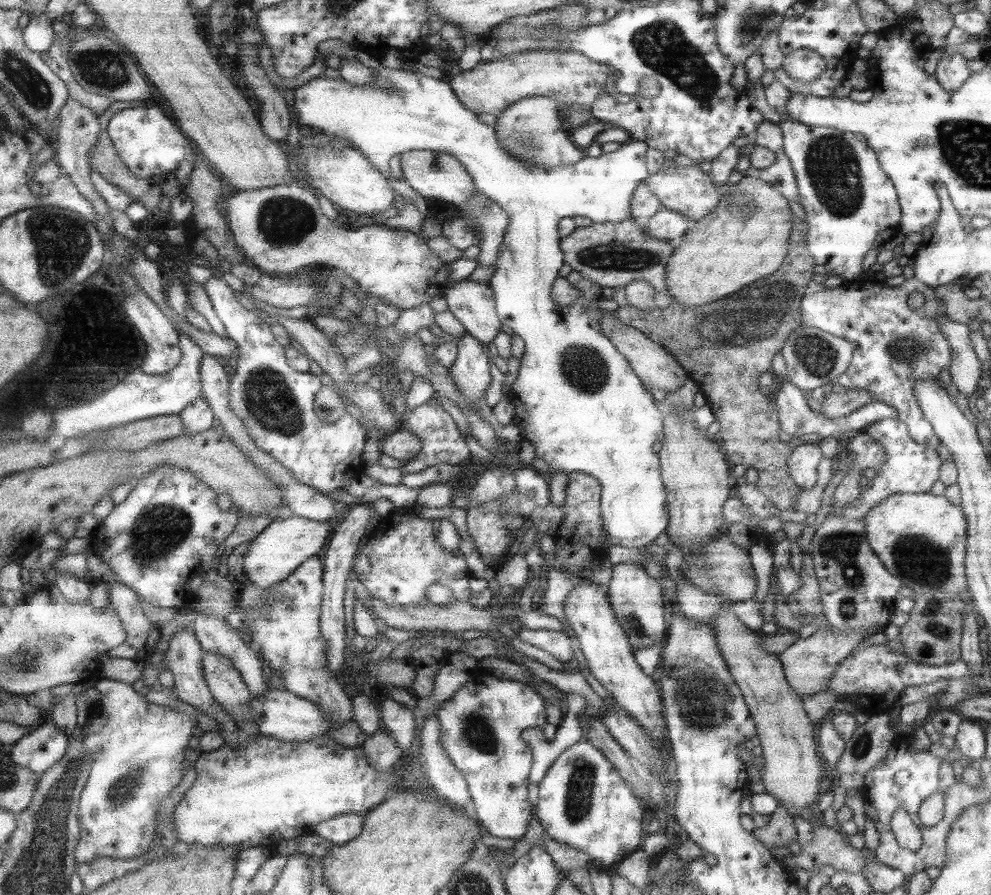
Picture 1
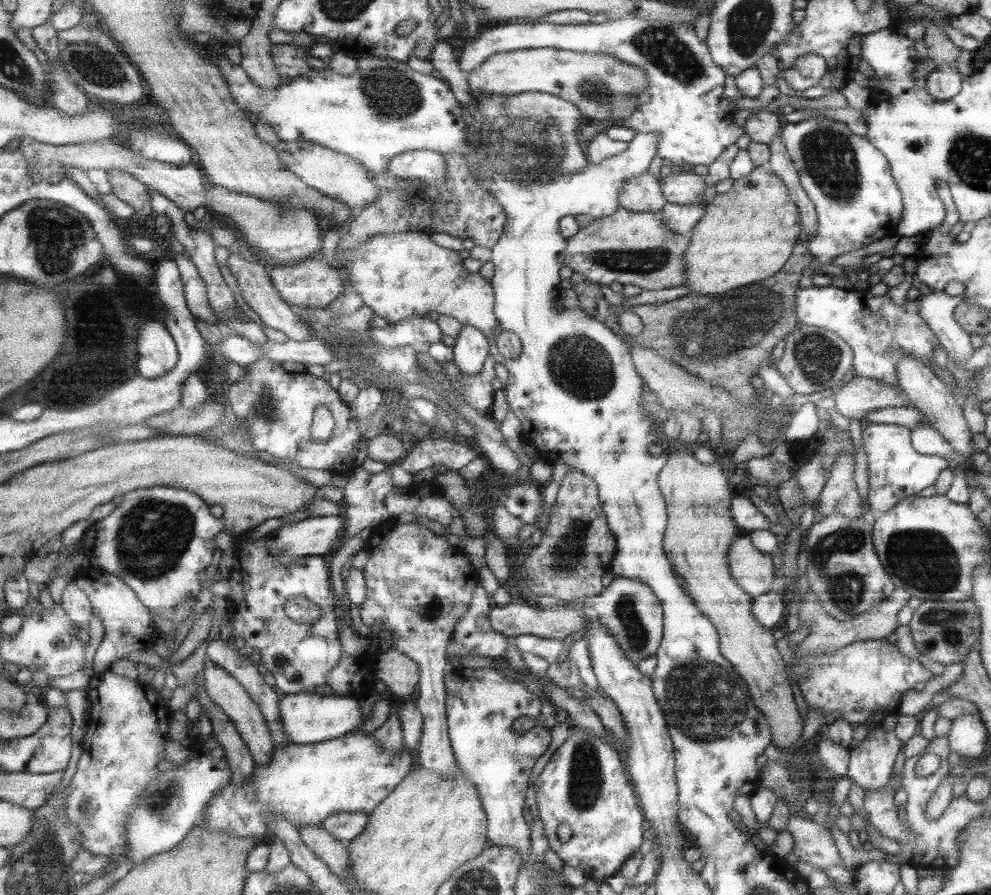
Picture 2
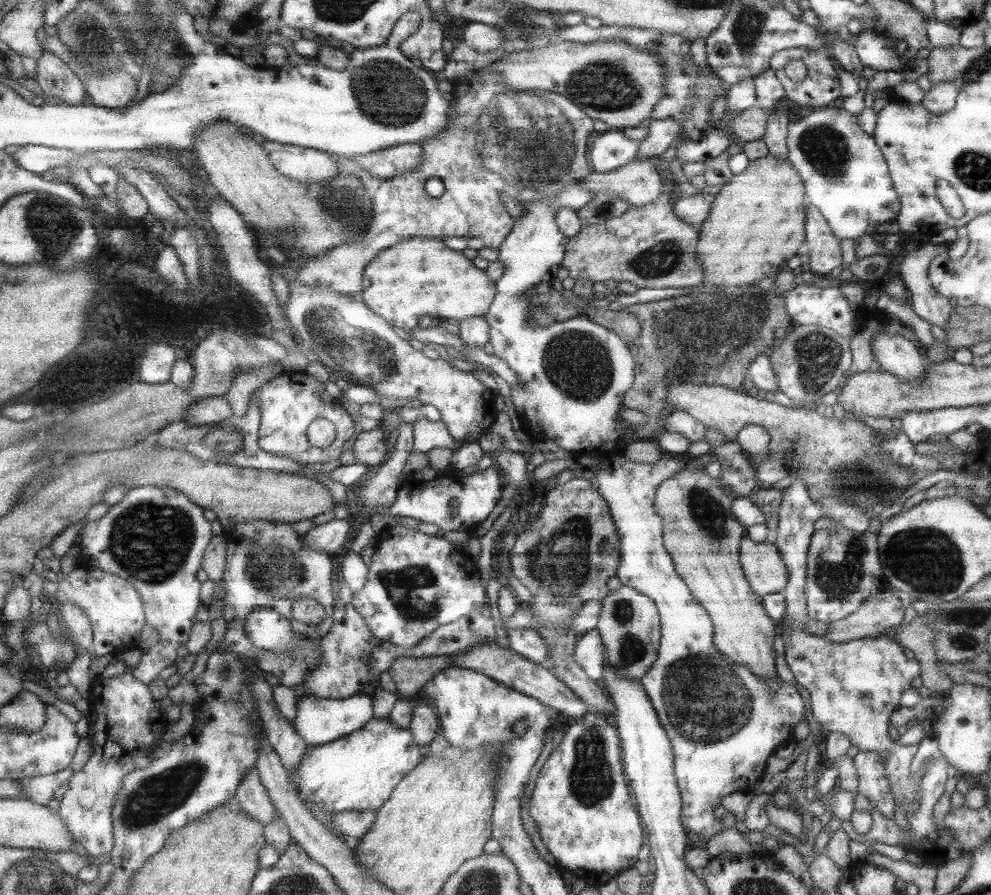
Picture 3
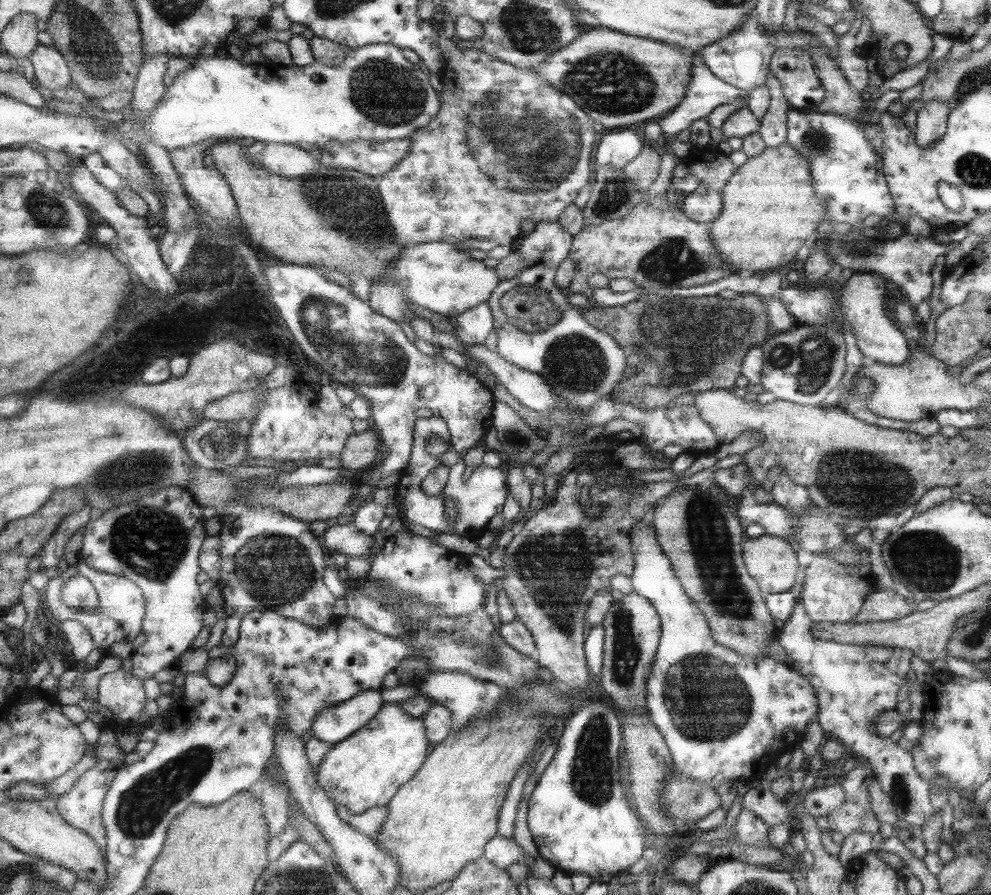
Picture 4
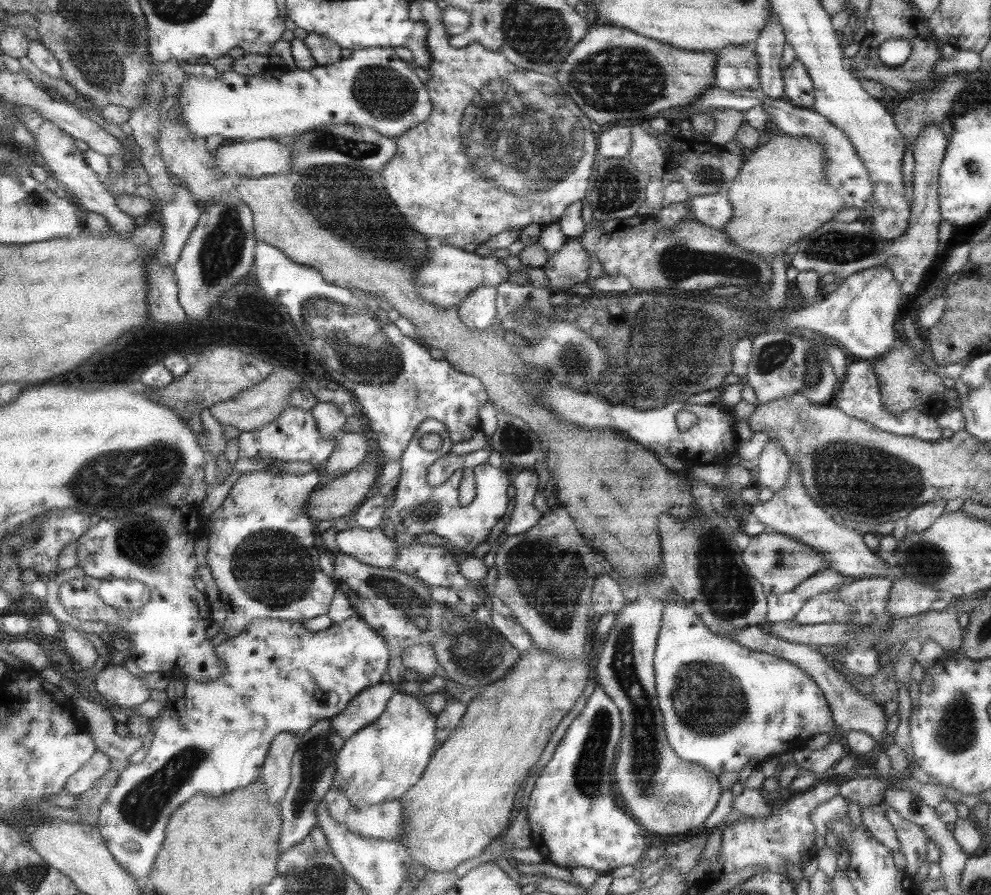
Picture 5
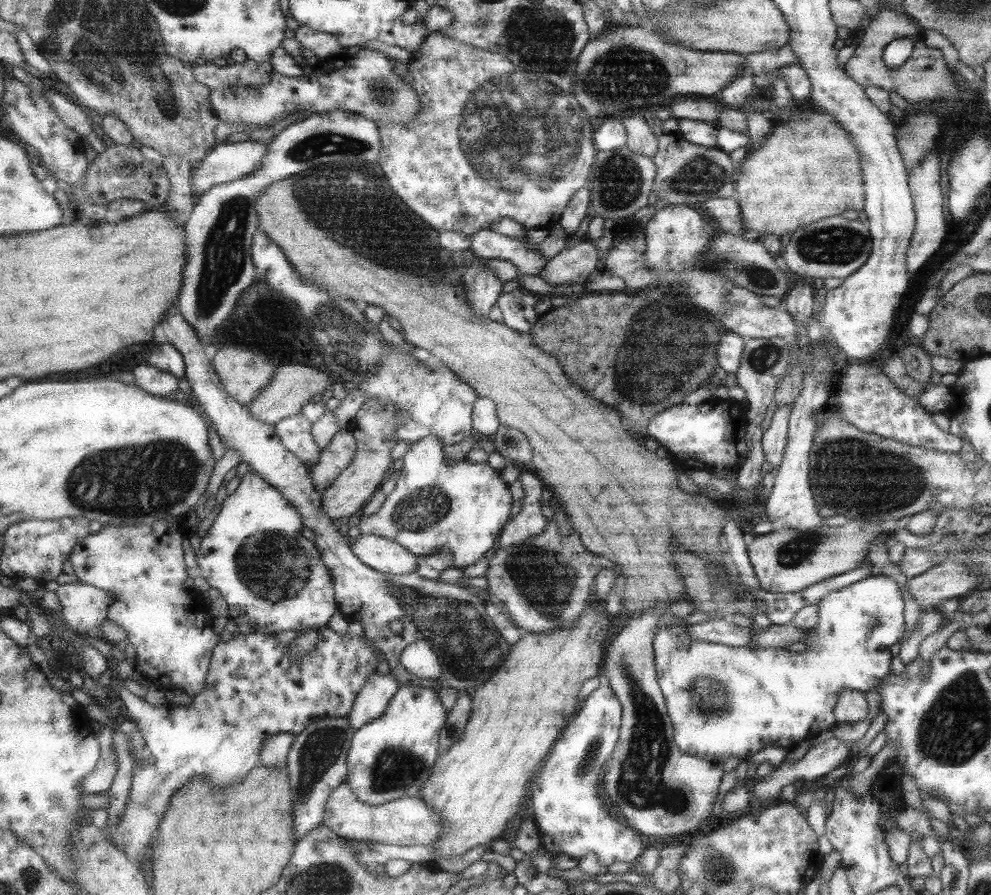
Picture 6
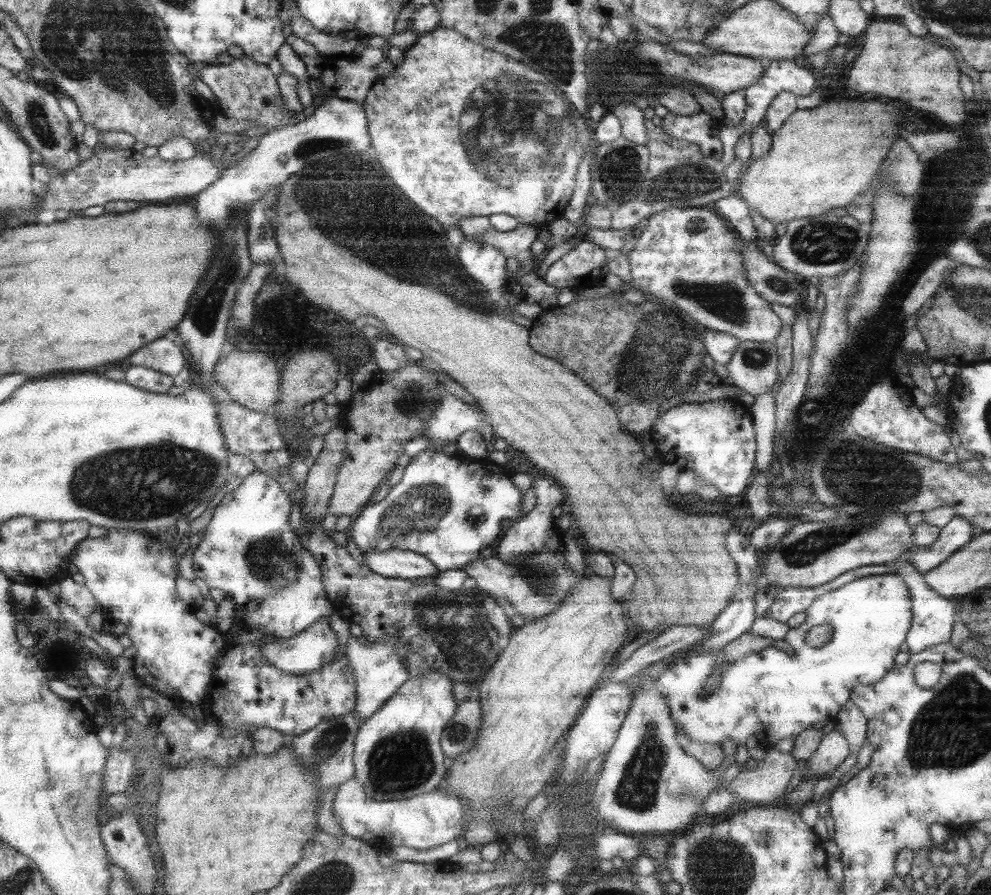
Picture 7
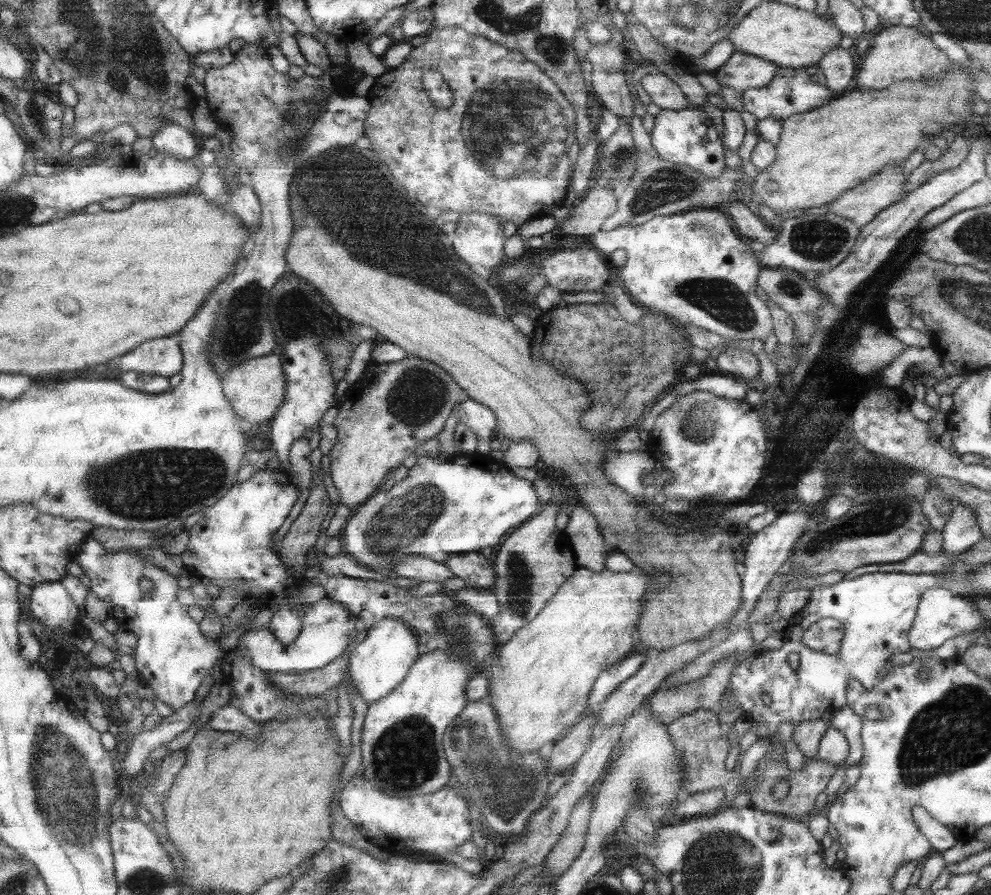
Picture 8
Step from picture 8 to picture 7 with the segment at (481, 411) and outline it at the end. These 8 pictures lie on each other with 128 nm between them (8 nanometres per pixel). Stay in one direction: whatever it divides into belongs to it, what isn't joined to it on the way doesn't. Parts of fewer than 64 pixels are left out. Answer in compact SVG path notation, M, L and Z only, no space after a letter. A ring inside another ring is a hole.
M444 390L438 410L428 422L423 437L433 439L435 444L456 444L461 434L471 430L478 430L487 442L494 439L493 430L479 407L463 402Z

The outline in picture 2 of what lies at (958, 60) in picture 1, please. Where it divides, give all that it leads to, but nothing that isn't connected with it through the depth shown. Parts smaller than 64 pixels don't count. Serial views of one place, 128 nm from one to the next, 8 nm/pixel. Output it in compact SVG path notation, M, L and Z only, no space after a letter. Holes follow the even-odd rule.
M944 64L934 68L927 75L924 89L926 93L937 102L953 98L960 89L963 76L959 75L953 64Z

